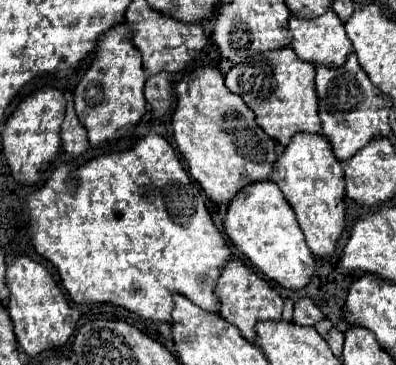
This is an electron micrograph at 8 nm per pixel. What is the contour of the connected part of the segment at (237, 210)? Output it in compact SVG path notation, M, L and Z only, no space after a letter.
M252 183L246 191L238 193L228 205L224 227L238 251L244 253L258 271L280 287L300 291L310 283L316 263L314 255L304 241L304 233L296 223L296 217L292 215L292 207L288 207L288 201L284 195L280 195L276 183Z

